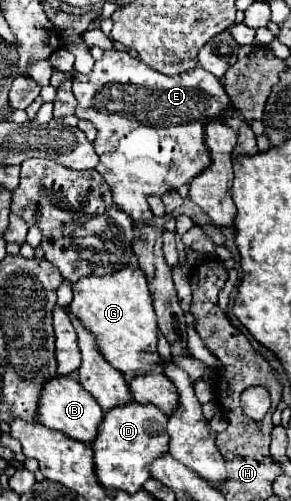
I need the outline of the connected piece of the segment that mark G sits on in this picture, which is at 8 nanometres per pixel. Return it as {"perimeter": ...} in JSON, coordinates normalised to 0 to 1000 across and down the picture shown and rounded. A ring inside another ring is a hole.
{"perimeter":[[[436,531],[368,551],[292,551],[251,567],[244,623],[313,655],[347,707],[409,743],[505,747],[553,731],[553,711],[540,703],[546,647],[526,619],[526,591],[485,535]]]}

